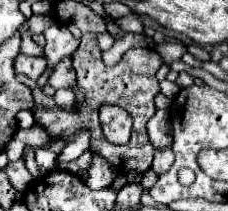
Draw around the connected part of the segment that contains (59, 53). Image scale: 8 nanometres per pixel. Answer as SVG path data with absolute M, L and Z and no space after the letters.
M65 23L51 25L43 35L47 39L45 57L47 57L49 65L57 65L63 57L69 57L79 47L79 41L69 33Z

